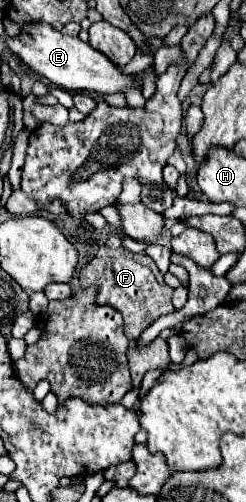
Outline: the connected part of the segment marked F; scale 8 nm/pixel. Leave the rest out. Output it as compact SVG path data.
M111 235L105 245L95 253L95 257L79 271L81 287L97 285L97 305L111 305L121 311L125 319L125 335L135 341L157 317L173 313L175 307L171 305L173 289L163 281L159 269L147 261L145 253L129 253L119 235Z

